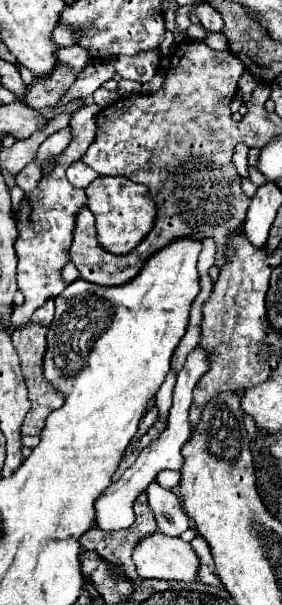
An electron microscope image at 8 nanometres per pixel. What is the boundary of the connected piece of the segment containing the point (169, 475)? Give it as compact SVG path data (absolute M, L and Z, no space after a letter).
M162 471L158 477L156 477L156 481L164 487L164 489L174 489L176 485L178 485L178 481L180 481L180 477L178 477L178 471Z

